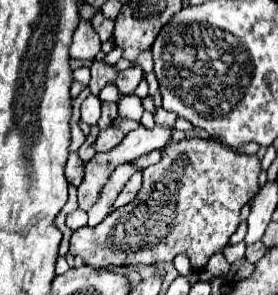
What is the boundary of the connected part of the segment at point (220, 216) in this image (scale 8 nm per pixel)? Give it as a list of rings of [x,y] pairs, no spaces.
[[[184,138],[178,142],[168,144],[168,148],[162,152],[162,160],[154,166],[148,166],[144,170],[144,182],[136,198],[122,206],[112,210],[98,226],[82,226],[78,228],[70,238],[70,254],[74,258],[82,258],[86,266],[92,266],[96,270],[116,268],[124,264],[164,264],[172,262],[180,252],[184,252],[190,258],[190,264],[196,272],[200,272],[208,258],[216,252],[220,252],[228,238],[238,228],[238,216],[240,208],[248,202],[248,198],[258,192],[258,174],[260,174],[260,160],[258,156],[240,154],[226,144],[210,138]]]

